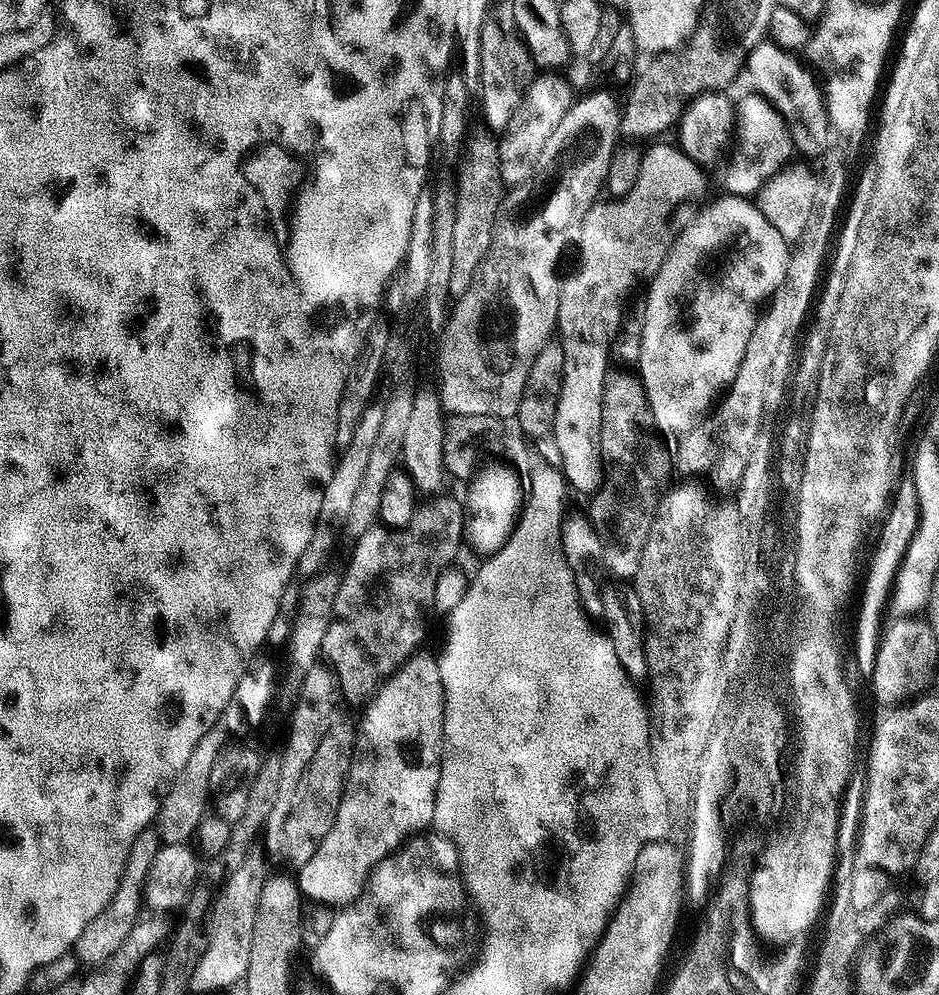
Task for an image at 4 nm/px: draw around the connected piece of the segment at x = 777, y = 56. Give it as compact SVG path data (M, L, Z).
M760 43L744 61L738 75L738 84L748 88L744 90L749 93L771 98L785 117L804 116L804 124L808 124L808 120L816 120L816 116L820 116L820 105L824 103L824 94L817 77L803 63L800 65L792 56L795 55L791 51L780 48L774 43Z

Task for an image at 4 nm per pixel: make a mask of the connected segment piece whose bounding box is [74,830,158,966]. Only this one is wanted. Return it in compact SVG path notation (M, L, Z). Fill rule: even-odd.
M145 830L132 845L128 861L124 864L124 875L120 877L120 885L112 900L94 917L78 934L74 945L74 955L81 965L96 964L103 966L108 963L113 954L122 946L126 936L135 927L142 912L142 895L146 874L150 870L150 862L154 862L154 854L158 847L158 837L155 831Z

